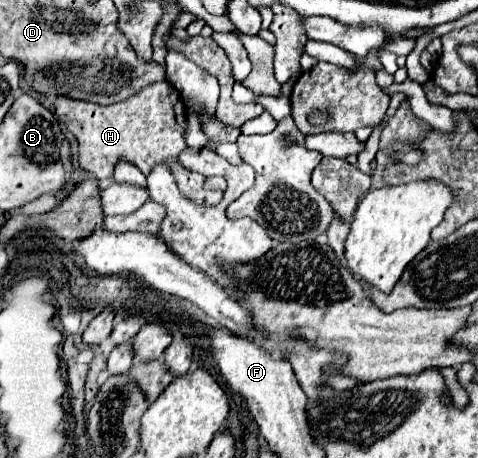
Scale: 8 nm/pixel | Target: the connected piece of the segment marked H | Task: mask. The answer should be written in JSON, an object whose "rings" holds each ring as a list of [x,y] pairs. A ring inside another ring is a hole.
{"rings":[[[168,82],[146,86],[128,100],[114,102],[108,106],[70,100],[70,98],[56,100],[56,116],[66,124],[66,128],[78,140],[78,162],[84,172],[92,174],[98,180],[104,180],[112,176],[112,168],[120,158],[136,164],[144,174],[150,172],[152,164],[166,162],[172,168],[172,172],[176,172],[176,182],[180,184],[180,190],[188,198],[196,202],[218,204],[224,194],[222,190],[204,190],[206,178],[202,174],[188,172],[180,168],[180,164],[176,164],[176,156],[186,148],[184,114],[186,112],[180,94]],[[176,104],[178,104],[178,114],[176,114]]]}

